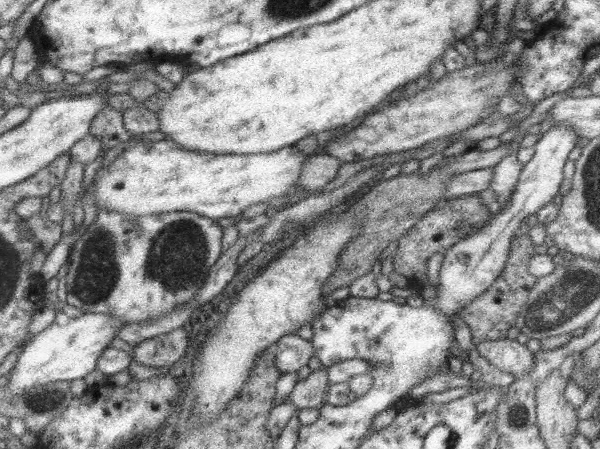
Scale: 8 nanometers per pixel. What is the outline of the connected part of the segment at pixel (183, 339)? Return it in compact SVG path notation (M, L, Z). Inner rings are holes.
M182 327L138 344L134 349L134 361L147 367L159 368L172 365L188 353L190 334Z

